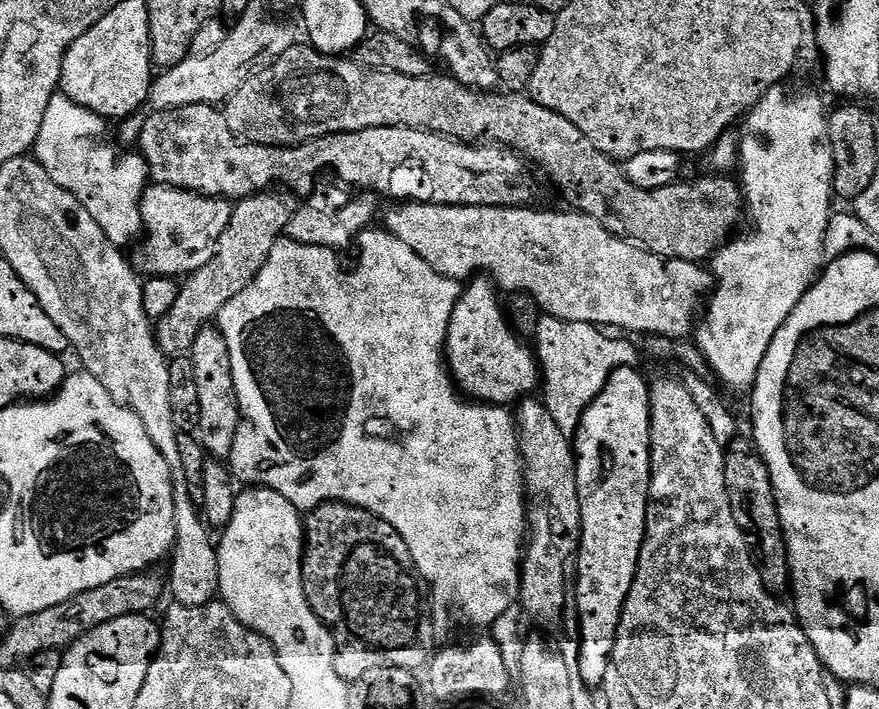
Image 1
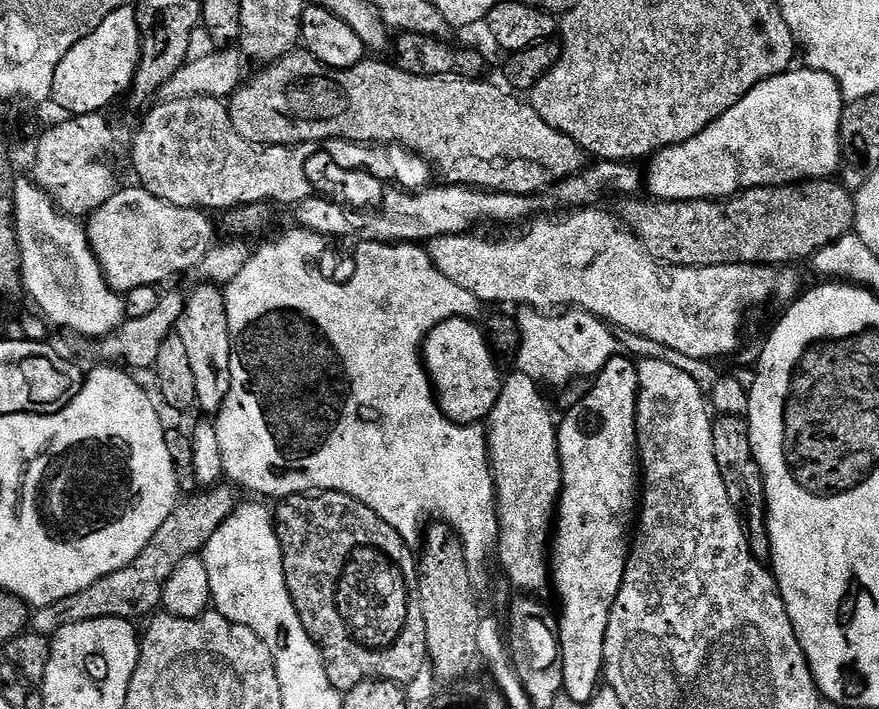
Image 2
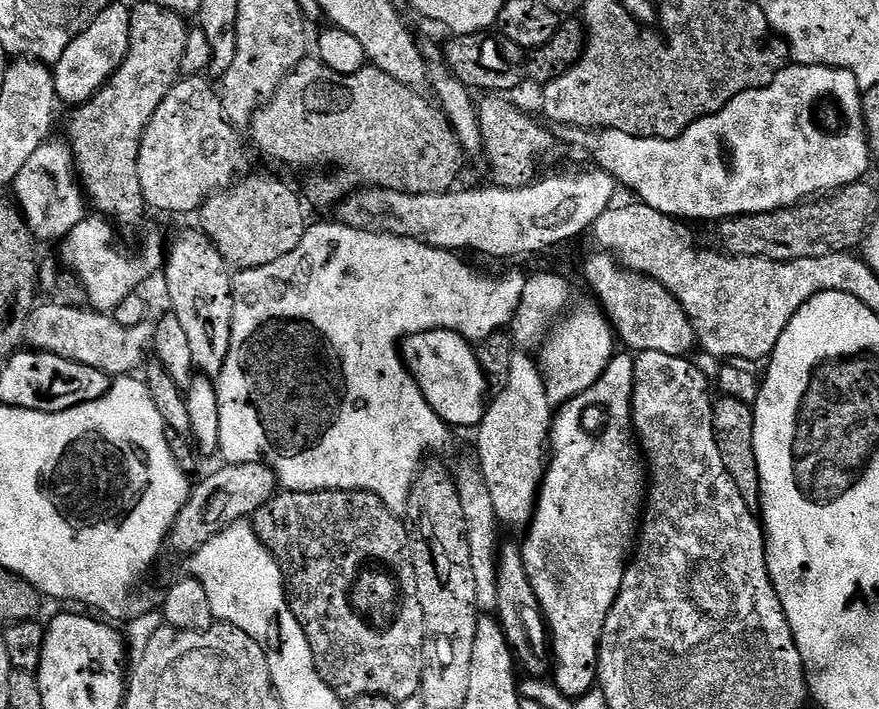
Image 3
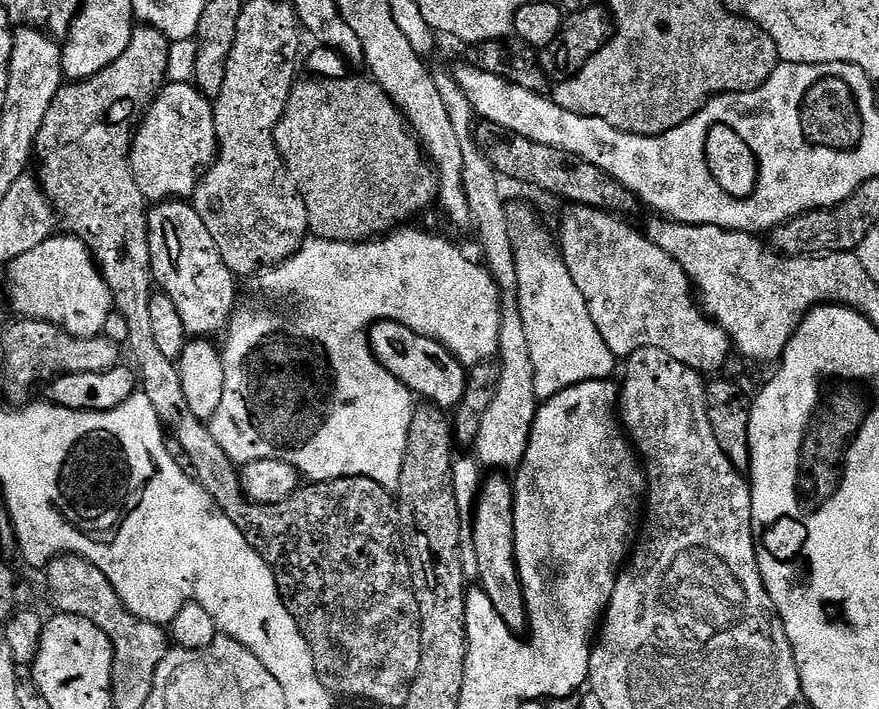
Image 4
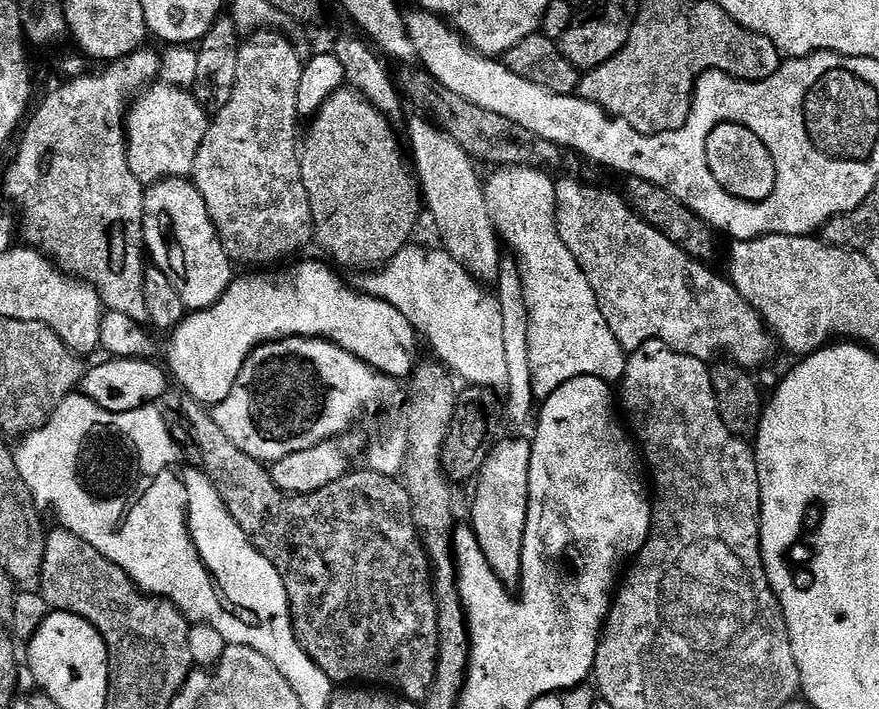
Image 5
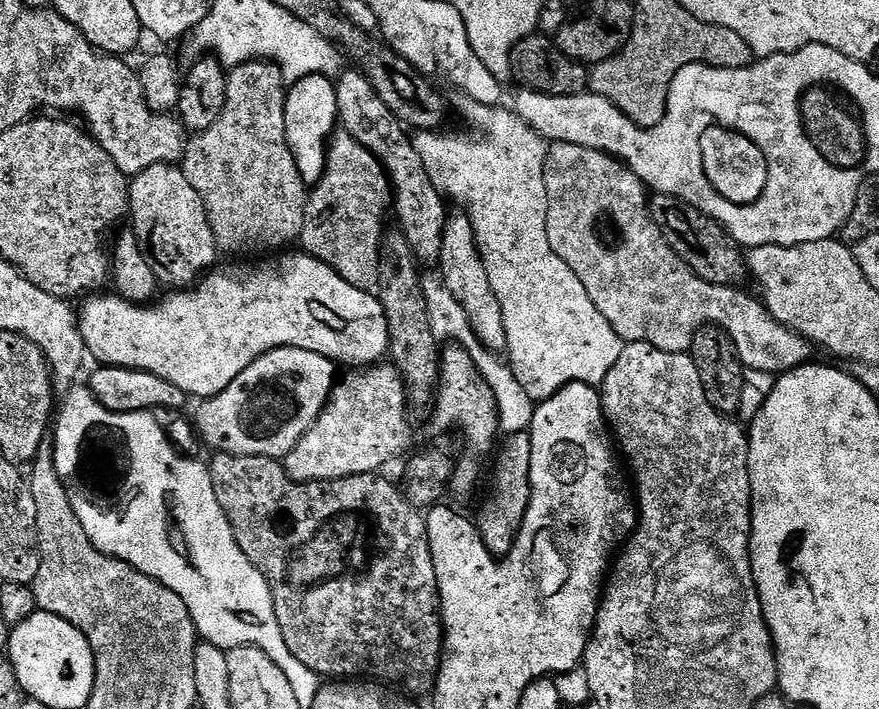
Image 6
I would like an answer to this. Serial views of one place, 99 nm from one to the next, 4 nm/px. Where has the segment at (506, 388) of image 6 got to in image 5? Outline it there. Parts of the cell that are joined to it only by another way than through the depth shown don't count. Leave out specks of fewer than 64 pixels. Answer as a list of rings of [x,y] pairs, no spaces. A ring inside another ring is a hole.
[[[409,246],[383,265],[379,270],[367,273],[363,291],[367,295],[384,300],[394,306],[410,322],[421,337],[428,339],[428,344],[436,348],[435,359],[445,368],[454,370],[455,375],[469,380],[472,384],[481,384],[484,388],[503,389],[508,383],[508,368],[505,345],[502,334],[502,310],[499,308],[497,297],[487,292],[487,287],[481,281],[473,280],[472,275],[461,264],[454,262],[447,252],[439,247],[415,248]]]

